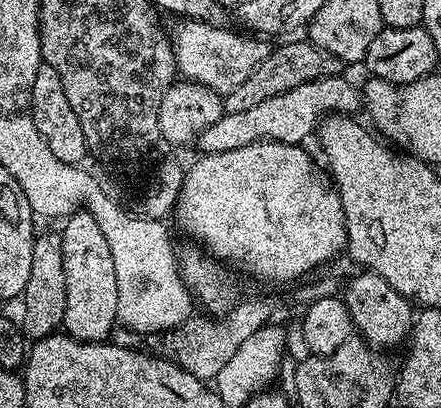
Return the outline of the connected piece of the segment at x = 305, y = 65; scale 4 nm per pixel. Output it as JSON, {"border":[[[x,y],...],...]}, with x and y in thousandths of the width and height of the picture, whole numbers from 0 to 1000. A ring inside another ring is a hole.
{"border":[[[703,100],[687,105],[651,105],[644,115],[608,123],[601,150],[537,208],[506,245],[512,277],[549,277],[556,267],[574,267],[590,248],[610,238],[628,238],[628,228],[655,228],[655,218],[673,218],[673,208],[698,203],[712,194],[735,194],[748,184],[771,181],[773,157],[764,140],[737,130],[737,120],[714,115]]]}

